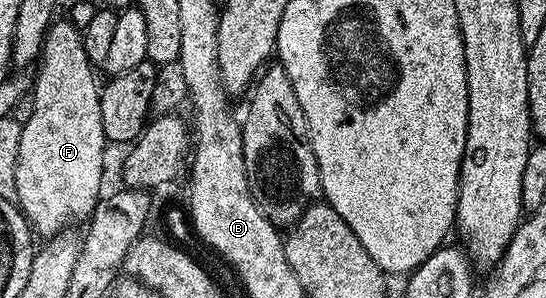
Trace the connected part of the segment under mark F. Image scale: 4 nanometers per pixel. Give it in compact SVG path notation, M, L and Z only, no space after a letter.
M70 20L52 21L51 27L47 30L47 35L43 37L43 52L41 61L38 63L39 75L36 73L33 78L33 95L34 95L34 111L29 122L22 125L20 148L17 151L16 160L16 194L17 204L23 211L23 215L27 217L28 223L33 227L36 235L44 234L44 239L50 240L56 234L62 234L70 231L71 226L75 226L78 222L86 223L90 219L91 214L95 210L95 205L99 203L103 186L103 149L109 146L105 132L101 128L101 104L99 103L99 95L101 93L100 83L95 83L96 67L89 60L89 56L85 56L85 48L83 47L83 36L81 31L75 27Z

